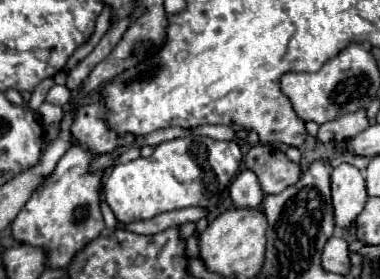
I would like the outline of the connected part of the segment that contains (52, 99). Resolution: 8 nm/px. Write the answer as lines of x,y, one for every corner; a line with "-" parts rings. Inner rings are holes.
53,85
53,87
49,89
45,101
65,107
65,105
69,105
69,101
71,101
71,91
69,91
65,85

